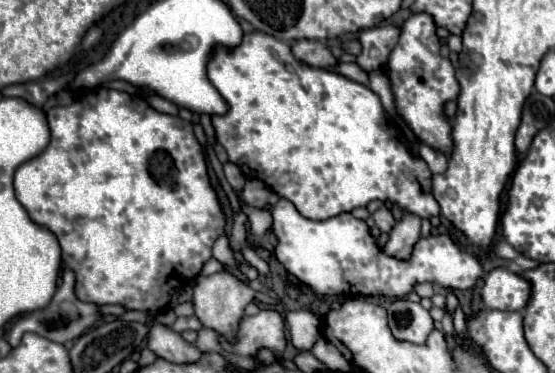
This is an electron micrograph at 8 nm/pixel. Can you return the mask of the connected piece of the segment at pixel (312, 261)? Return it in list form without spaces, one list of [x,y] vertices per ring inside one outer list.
[[[281,198],[275,208],[273,208],[273,232],[277,236],[277,246],[273,250],[277,262],[295,278],[299,278],[299,282],[303,286],[307,286],[311,292],[315,292],[315,296],[319,298],[355,298],[355,296],[385,296],[385,298],[405,298],[409,292],[413,292],[413,288],[417,284],[423,282],[431,282],[431,284],[439,284],[443,288],[449,290],[469,290],[475,286],[475,282],[483,276],[483,268],[481,264],[467,252],[459,250],[459,246],[451,240],[449,234],[429,234],[427,238],[419,238],[417,244],[413,246],[413,252],[407,260],[399,260],[395,256],[387,256],[383,252],[383,248],[379,246],[377,238],[371,234],[369,226],[365,220],[359,220],[355,216],[351,216],[349,212],[333,216],[329,220],[321,220],[321,222],[313,222],[305,216],[299,214],[299,210],[285,198]]]

